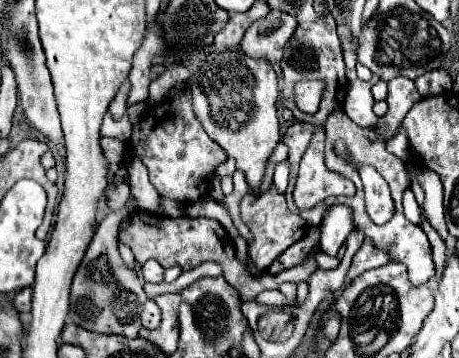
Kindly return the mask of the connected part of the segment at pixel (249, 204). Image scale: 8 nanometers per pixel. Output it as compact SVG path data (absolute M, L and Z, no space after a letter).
M274 189L266 191L258 199L252 199L250 193L244 195L240 201L240 219L248 225L252 233L252 243L248 247L251 260L262 271L266 271L282 255L282 251L286 251L290 245L300 241L308 231L306 223L302 223L302 217L290 213L284 195L276 193Z

